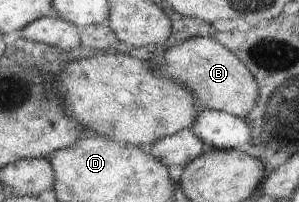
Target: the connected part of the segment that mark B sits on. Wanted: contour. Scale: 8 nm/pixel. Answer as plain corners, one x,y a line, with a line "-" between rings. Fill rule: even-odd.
206,36
185,39
160,53
153,50
147,62
160,78
168,78
186,88
194,98
193,107
198,112
218,110
244,120
258,97
256,82
248,68
217,41

